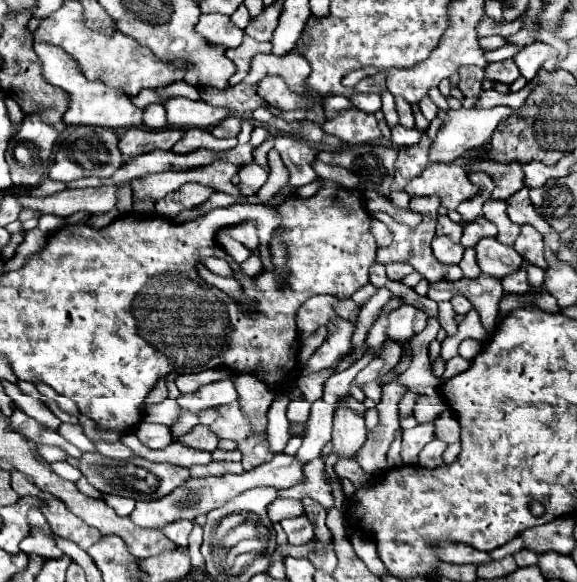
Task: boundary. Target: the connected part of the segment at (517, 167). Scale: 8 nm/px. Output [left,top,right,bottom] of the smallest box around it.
[470,159,524,199]

